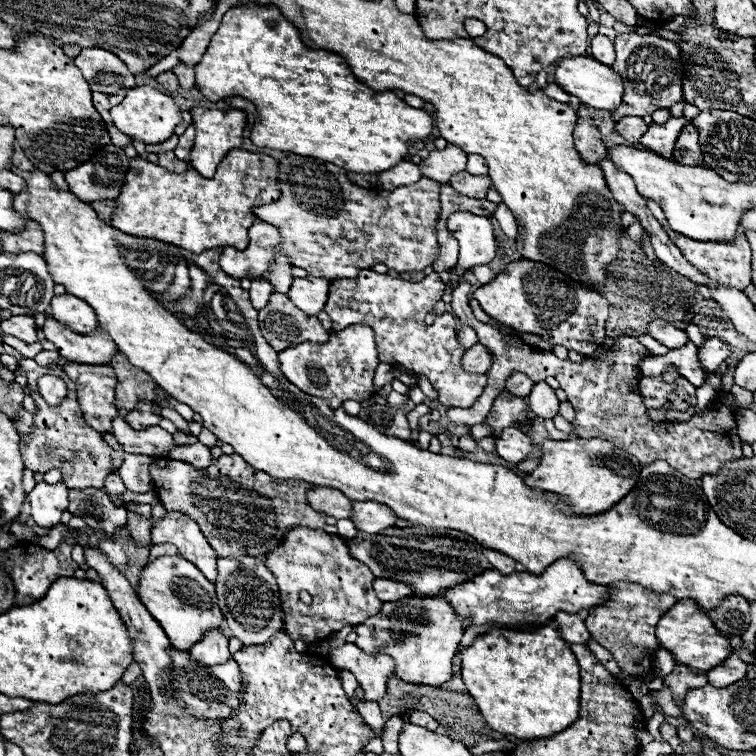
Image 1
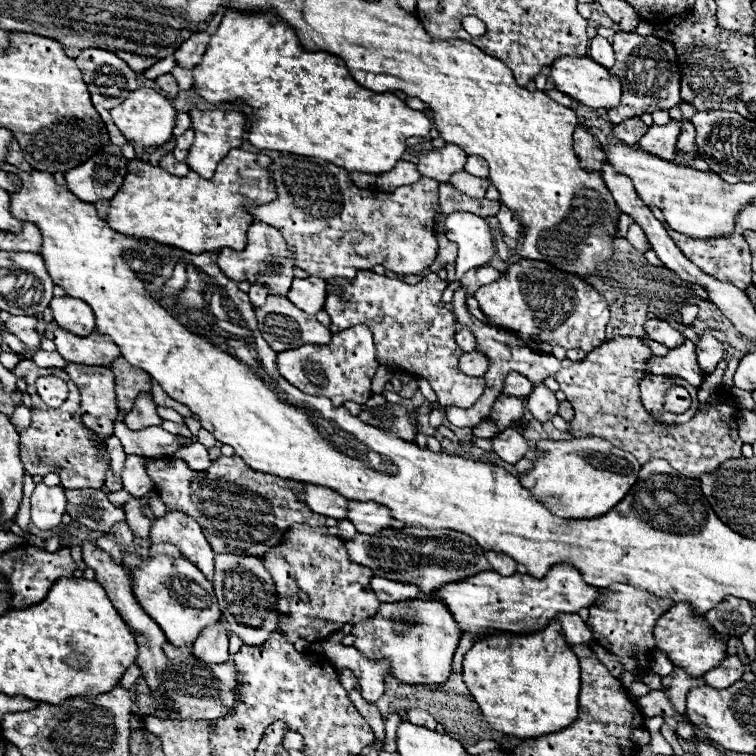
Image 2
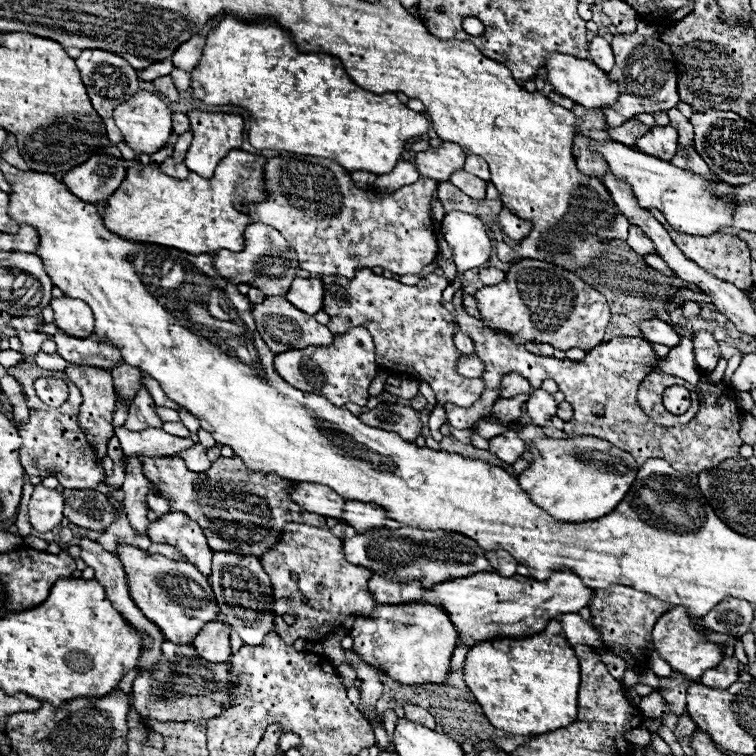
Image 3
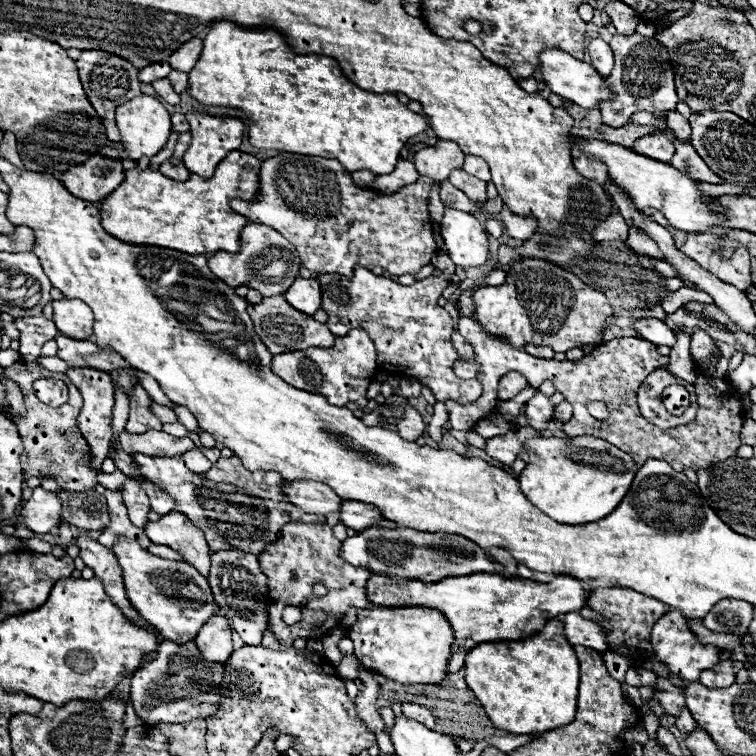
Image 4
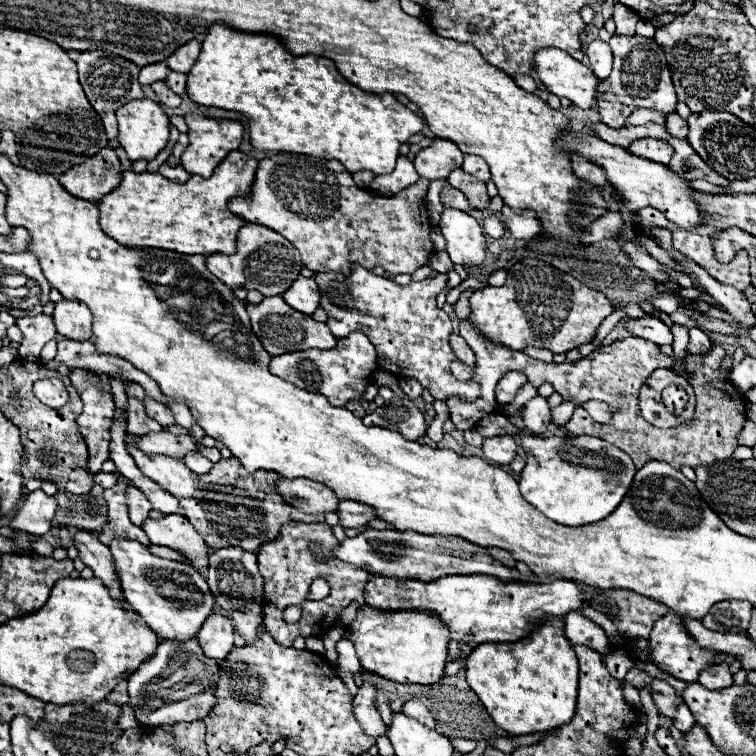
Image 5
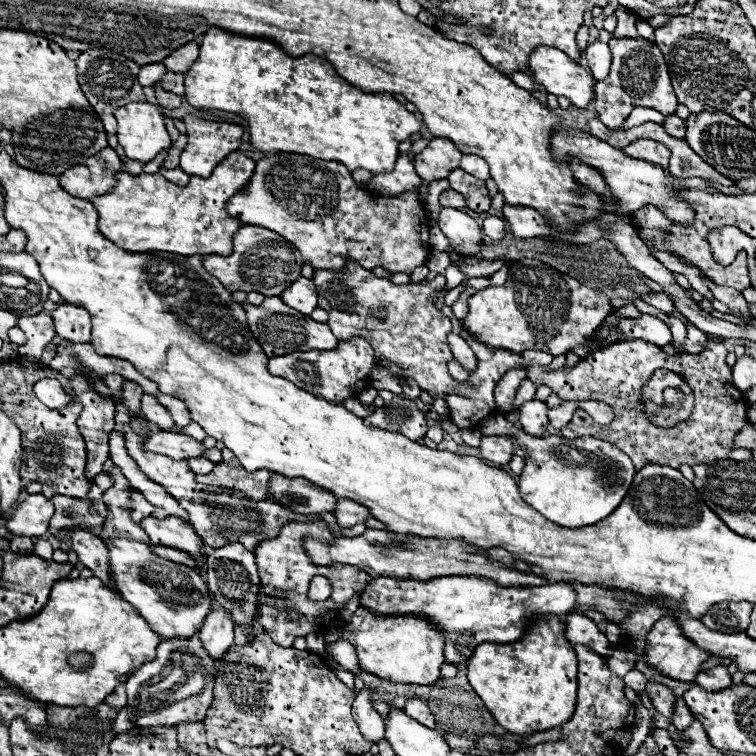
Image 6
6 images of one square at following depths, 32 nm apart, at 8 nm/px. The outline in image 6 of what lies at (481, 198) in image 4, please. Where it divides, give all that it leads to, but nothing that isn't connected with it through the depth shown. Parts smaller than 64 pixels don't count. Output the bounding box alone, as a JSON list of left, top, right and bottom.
[450,170,492,212]

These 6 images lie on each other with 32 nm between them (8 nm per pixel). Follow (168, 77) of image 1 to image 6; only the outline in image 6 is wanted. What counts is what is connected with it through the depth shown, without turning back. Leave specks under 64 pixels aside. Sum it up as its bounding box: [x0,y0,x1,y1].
[156,88,182,110]

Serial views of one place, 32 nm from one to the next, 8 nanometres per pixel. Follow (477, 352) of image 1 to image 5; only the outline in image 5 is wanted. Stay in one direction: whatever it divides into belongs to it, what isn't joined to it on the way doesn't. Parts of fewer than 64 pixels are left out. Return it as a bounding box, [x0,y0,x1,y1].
[450,360,474,380]

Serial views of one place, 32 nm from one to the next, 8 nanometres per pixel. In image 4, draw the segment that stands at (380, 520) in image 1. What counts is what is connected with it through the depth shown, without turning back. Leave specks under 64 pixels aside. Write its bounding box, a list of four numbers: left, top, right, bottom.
[340,502,382,532]

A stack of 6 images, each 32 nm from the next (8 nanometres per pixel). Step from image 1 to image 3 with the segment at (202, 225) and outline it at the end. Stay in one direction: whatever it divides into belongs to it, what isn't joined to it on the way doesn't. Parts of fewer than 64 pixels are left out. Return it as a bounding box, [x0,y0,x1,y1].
[102,150,266,254]

